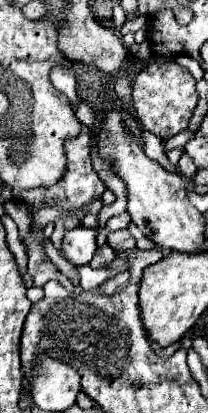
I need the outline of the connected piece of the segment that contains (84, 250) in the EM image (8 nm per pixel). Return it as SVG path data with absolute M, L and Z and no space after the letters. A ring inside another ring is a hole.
M73 228L63 238L63 256L75 266L89 264L95 250L95 232L91 228Z

